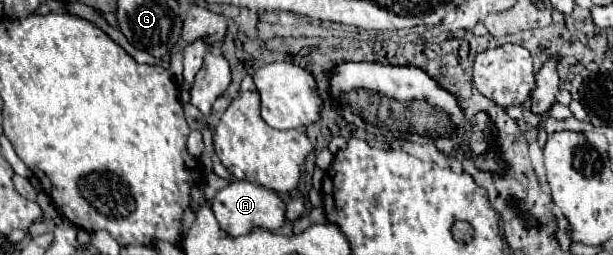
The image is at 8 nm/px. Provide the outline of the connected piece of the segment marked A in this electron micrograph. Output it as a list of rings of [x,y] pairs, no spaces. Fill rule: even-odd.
[[[233,181],[221,191],[211,201],[211,209],[219,221],[219,227],[229,235],[229,237],[241,237],[251,233],[253,229],[267,229],[267,231],[277,231],[285,223],[285,203],[269,189],[255,185],[251,181]]]

